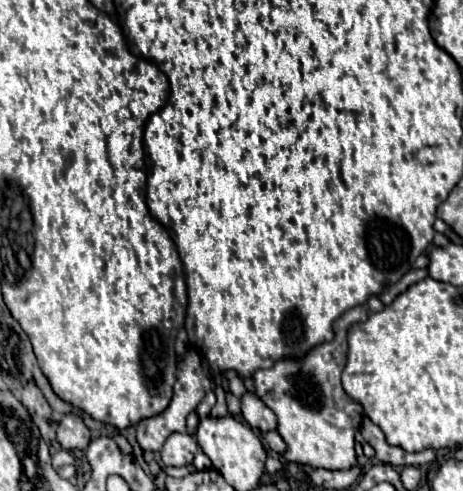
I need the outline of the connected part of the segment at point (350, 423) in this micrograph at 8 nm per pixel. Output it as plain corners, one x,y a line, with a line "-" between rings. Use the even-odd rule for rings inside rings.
354,306
334,322
332,342
312,348
304,358
280,358
272,368
254,372
252,378
256,394
276,414
276,430
288,446
288,450
282,454
286,462
326,470
346,470
356,464
354,434
360,428
362,412
358,412
360,404
352,404
352,400
348,400
346,392
342,390
340,374
344,370
344,356
348,352
346,332
356,320
366,318
368,306
-
338,408
354,408
356,412
342,414

